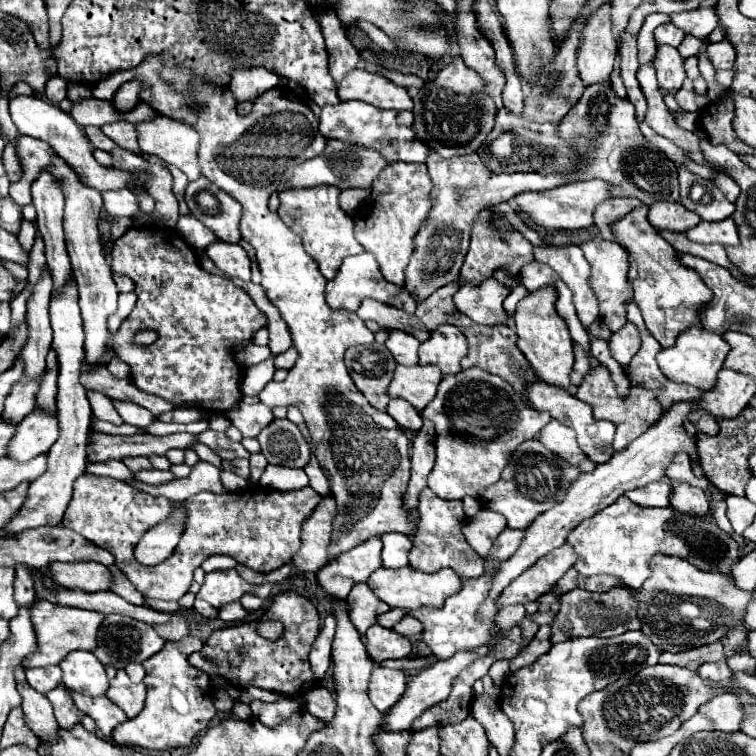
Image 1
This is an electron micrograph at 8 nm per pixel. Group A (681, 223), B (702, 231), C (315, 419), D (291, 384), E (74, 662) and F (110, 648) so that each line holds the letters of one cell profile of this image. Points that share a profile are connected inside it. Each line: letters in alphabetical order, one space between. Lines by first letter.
A
B
C D
E
F

